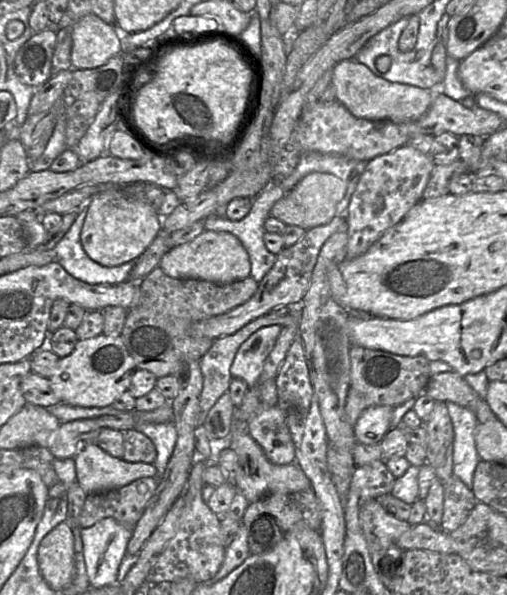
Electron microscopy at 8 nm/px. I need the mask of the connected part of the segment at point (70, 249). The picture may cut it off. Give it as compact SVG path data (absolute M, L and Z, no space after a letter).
M86 204L66 234L54 248L55 260L72 277L88 284L118 284L129 280L134 261L105 267L92 259L84 251L80 234L87 215Z

